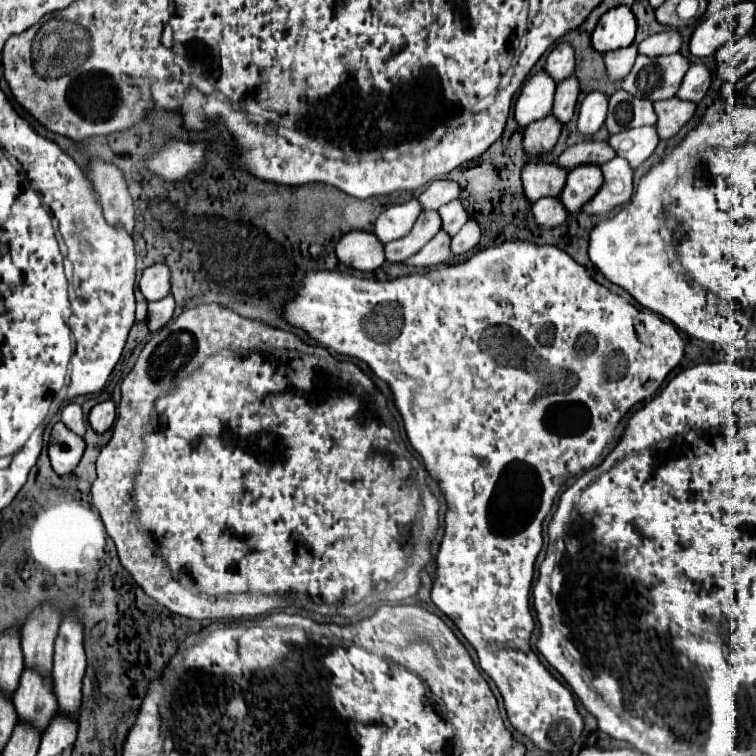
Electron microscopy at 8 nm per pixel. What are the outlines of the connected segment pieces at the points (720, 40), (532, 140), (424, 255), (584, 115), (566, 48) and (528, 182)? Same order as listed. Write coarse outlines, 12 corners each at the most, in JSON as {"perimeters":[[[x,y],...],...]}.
{"perimeters":[[[753,1],[737,3],[699,23],[689,53],[711,57],[731,37],[739,13],[755,13]],[[553,115],[531,123],[523,133],[529,159],[553,151],[561,123]],[[439,231],[417,255],[409,267],[435,267],[451,257],[451,237]],[[589,93],[577,117],[581,141],[591,141],[605,123],[607,95]],[[557,45],[545,63],[555,81],[573,75],[575,51]],[[555,163],[523,167],[529,203],[559,197],[567,171]]]}

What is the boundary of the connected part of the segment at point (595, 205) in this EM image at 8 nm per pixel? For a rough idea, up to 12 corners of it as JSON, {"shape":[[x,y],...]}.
{"shape":[[615,157],[601,165],[605,181],[583,207],[607,215],[633,193],[633,169]]}

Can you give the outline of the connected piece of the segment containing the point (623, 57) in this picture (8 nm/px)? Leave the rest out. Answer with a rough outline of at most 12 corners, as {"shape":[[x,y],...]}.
{"shape":[[635,45],[605,53],[609,81],[623,81],[635,63]]}

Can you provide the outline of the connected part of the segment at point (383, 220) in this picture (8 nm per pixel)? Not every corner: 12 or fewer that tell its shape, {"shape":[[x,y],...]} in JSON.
{"shape":[[417,199],[391,205],[373,227],[385,245],[407,235],[421,213]]}

